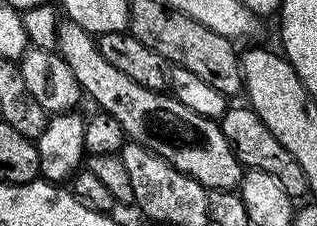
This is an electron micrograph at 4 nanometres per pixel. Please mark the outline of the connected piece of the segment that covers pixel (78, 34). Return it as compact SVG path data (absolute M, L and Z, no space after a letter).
M66 17L59 24L57 53L65 60L65 64L69 64L73 76L77 76L77 84L83 90L84 95L90 98L91 94L92 100L99 105L96 107L102 113L114 116L121 123L123 133L130 141L149 148L149 152L153 152L164 158L169 164L173 164L173 168L177 168L177 172L185 172L185 176L193 176L193 180L197 180L208 190L235 190L238 187L245 173L245 167L237 160L233 148L229 148L229 140L225 140L216 119L197 116L197 112L193 112L193 108L185 108L185 104L181 104L177 99L171 97L170 93L150 90L137 84L137 80L129 80L129 76L125 76L125 72L113 68L113 64L109 64L109 60L105 60L105 56L101 56L96 35L85 32L85 28L81 28L81 24L73 24L73 20Z

